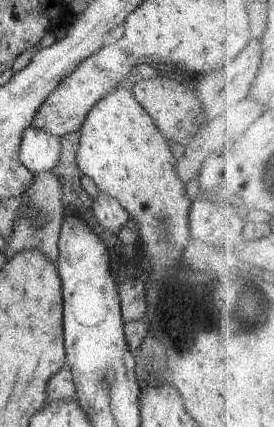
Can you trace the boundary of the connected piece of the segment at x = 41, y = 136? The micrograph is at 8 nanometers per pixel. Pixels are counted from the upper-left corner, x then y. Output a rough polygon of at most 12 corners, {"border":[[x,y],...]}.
{"border":[[31,126],[20,161],[32,173],[51,171],[62,153],[59,137]]}

